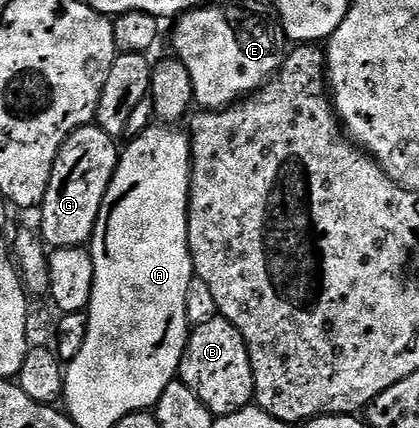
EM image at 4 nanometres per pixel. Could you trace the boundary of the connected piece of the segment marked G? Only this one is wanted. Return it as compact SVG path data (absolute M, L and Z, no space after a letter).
M95 124L78 128L64 141L54 160L50 184L38 210L38 230L49 247L87 247L91 243L94 224L102 208L102 200L110 188L110 180L120 163L121 153L117 139L106 136L106 132L102 132L102 128Z

